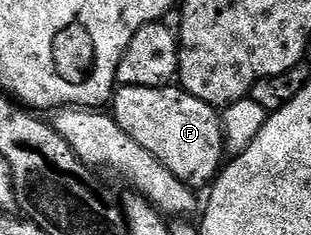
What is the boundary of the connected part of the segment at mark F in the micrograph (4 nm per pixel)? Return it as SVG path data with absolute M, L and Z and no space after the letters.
M180 86L119 87L112 97L112 115L114 121L120 126L120 130L124 130L124 134L128 134L128 138L136 138L136 142L140 142L140 146L144 146L144 150L148 150L148 154L152 154L152 158L160 161L168 171L176 178L180 178L180 182L184 182L189 188L201 190L204 187L203 189L205 189L223 167L224 137L219 109L188 94Z

